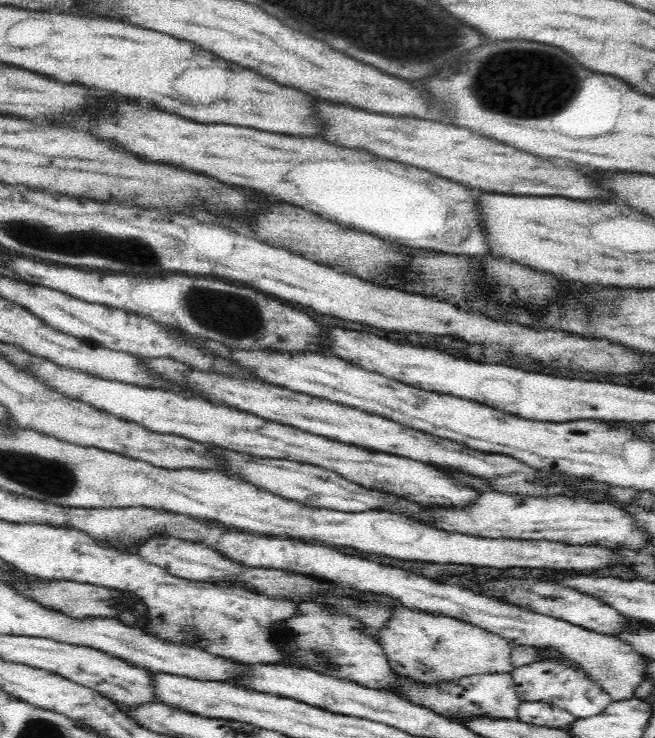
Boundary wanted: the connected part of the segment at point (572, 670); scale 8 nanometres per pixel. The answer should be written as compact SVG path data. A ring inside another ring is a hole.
M554 657L539 663L516 667L511 675L520 701L548 702L548 704L569 712L577 719L596 716L612 702L609 695L600 688L600 685L588 678L584 671L566 657Z

